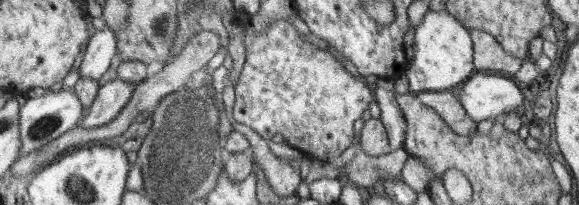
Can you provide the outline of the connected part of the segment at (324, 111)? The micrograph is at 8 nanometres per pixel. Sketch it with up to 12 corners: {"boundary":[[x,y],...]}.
{"boundary":[[287,20],[245,32],[232,121],[334,163],[374,95]]}

